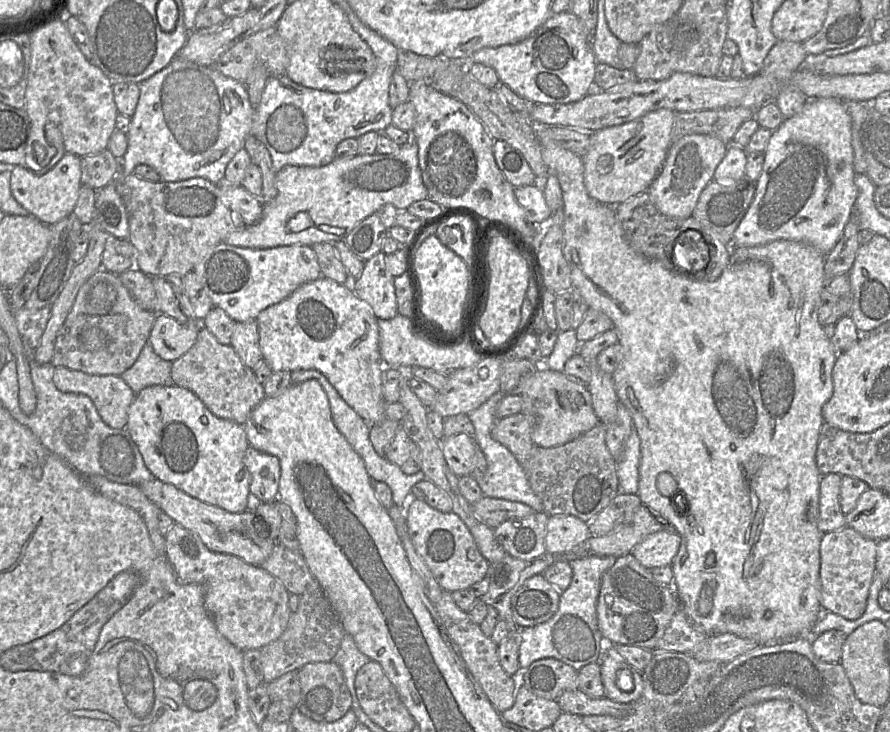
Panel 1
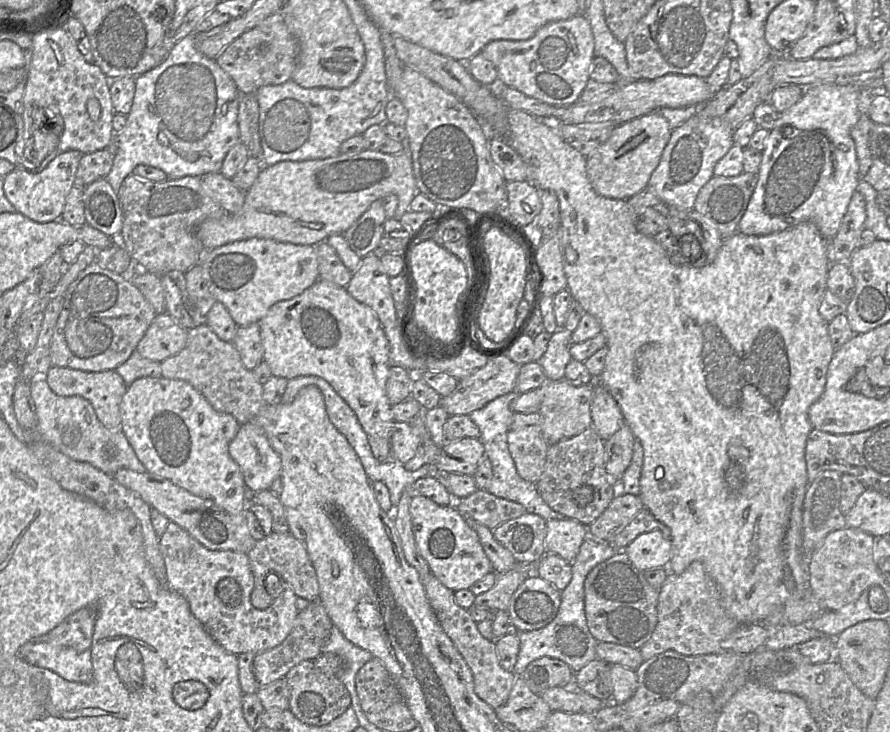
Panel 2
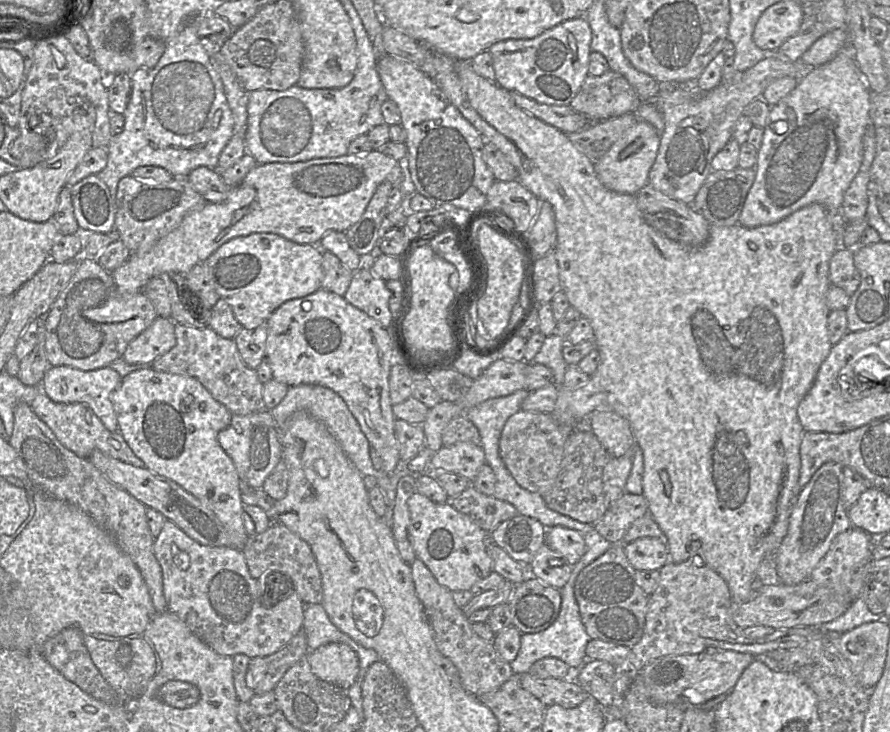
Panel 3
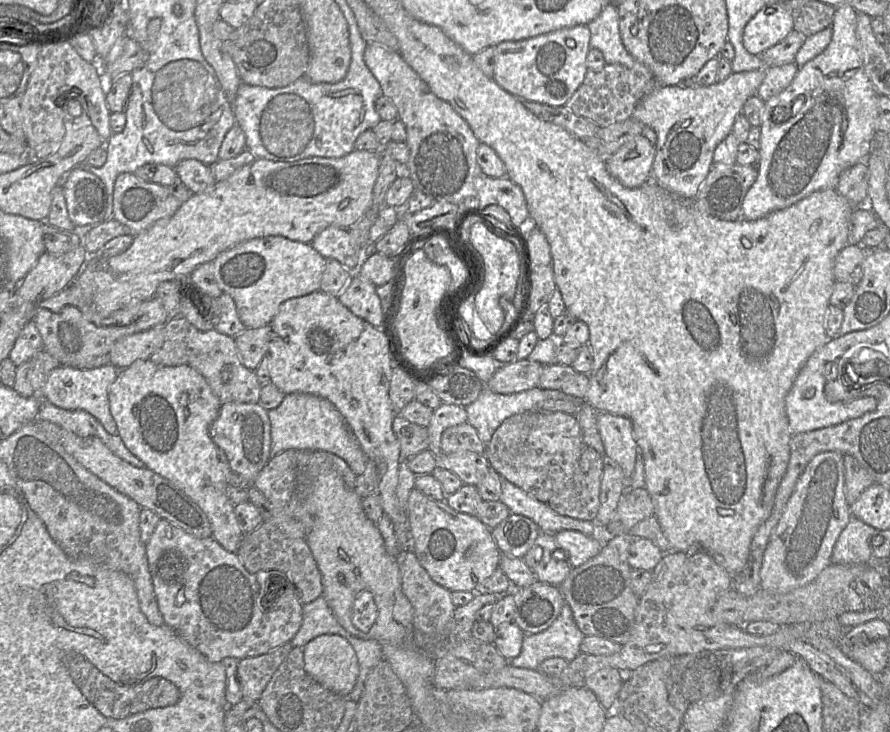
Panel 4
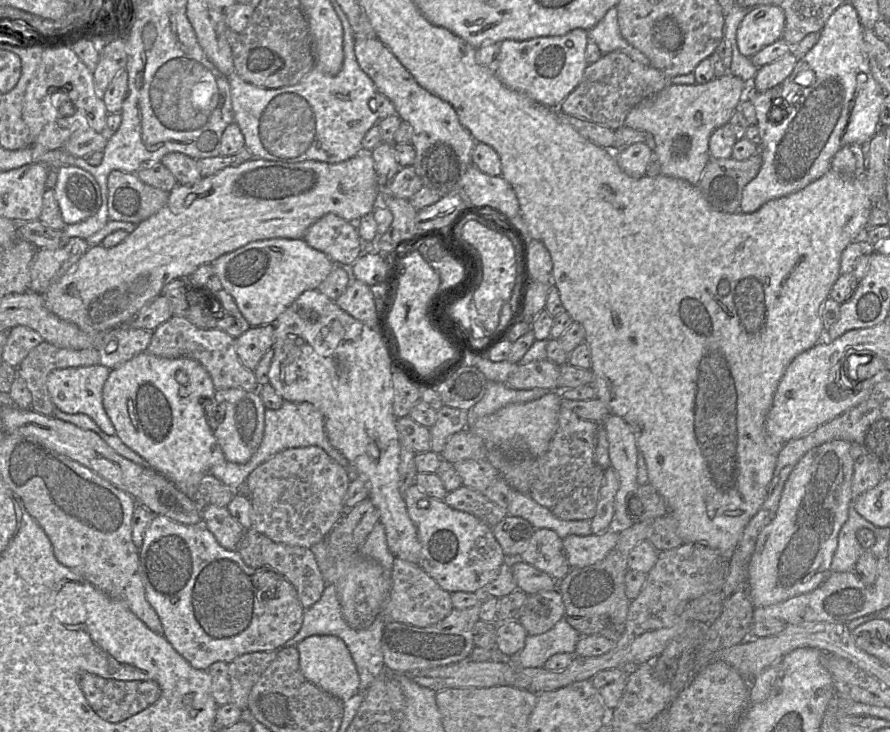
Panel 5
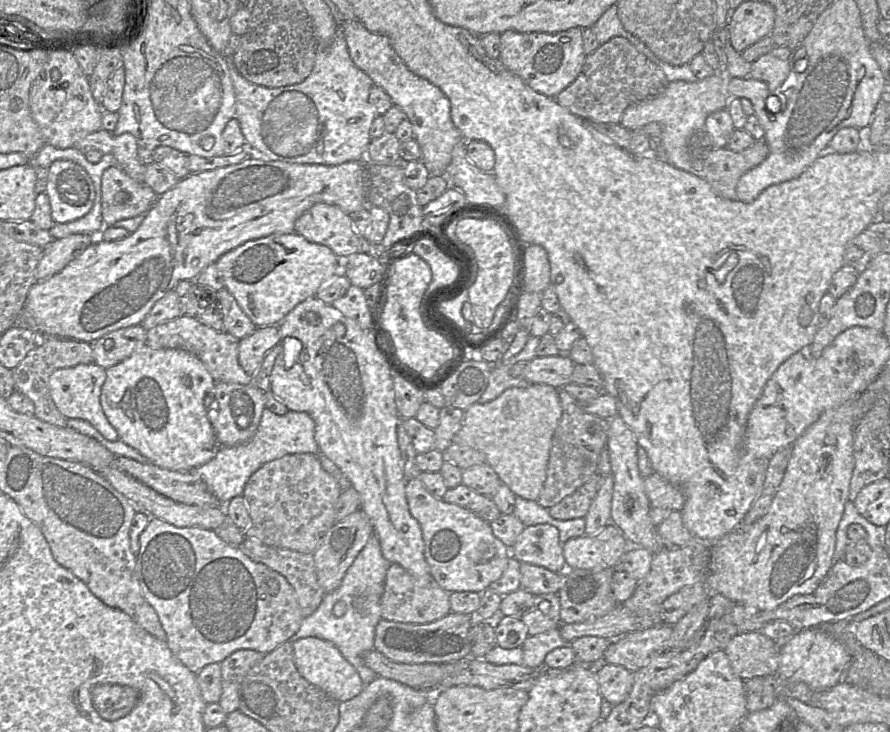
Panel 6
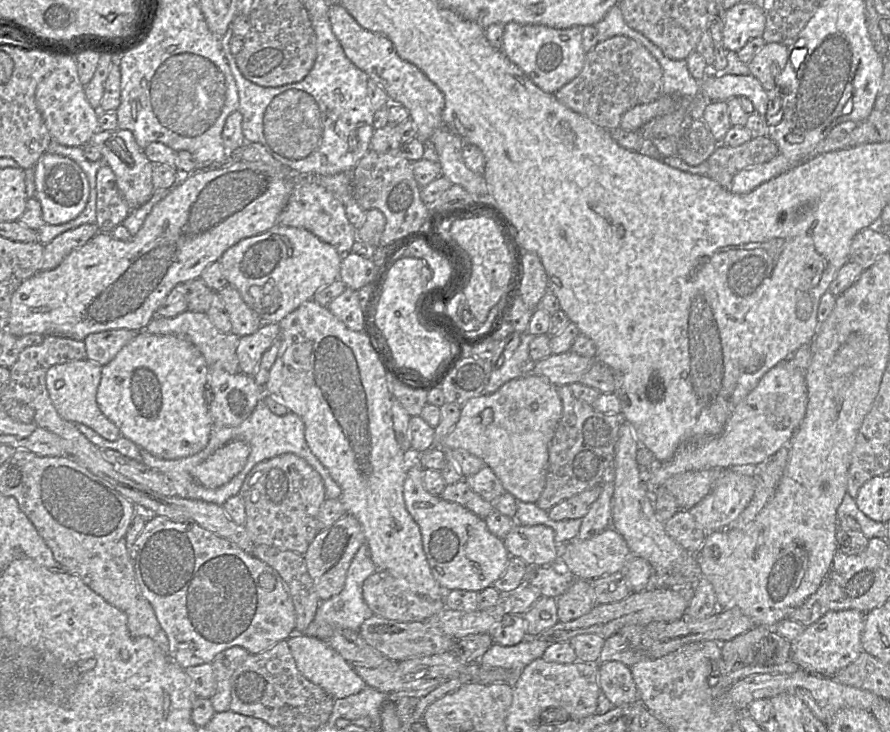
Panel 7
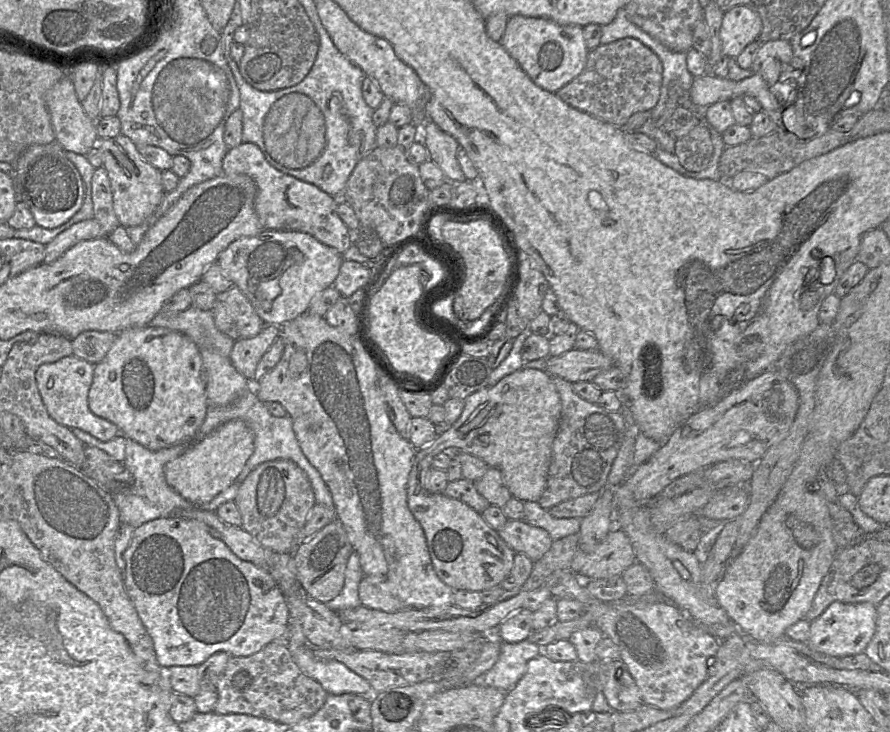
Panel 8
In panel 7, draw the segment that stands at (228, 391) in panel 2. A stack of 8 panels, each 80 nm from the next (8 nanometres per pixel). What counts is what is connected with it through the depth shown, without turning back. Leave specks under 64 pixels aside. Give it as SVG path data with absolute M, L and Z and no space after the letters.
M186 310L173 318L153 317L145 331L158 335L177 335L190 341L203 355L209 368L220 368L228 373L240 372L236 354L239 336L234 333L222 333L211 322L206 313Z

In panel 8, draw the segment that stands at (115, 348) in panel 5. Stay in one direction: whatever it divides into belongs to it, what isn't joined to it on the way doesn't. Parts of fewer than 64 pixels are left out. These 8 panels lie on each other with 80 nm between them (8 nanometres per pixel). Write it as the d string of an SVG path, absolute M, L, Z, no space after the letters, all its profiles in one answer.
M88 330L72 339L73 354L97 364L104 359L112 347L117 333Z

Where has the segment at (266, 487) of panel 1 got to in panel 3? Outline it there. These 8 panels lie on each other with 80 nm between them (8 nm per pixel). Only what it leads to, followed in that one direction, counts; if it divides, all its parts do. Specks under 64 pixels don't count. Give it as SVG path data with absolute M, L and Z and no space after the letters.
M269 410L249 415L232 415L230 424L219 432L218 442L232 459L239 478L251 488L261 489L265 479L281 460L279 426Z

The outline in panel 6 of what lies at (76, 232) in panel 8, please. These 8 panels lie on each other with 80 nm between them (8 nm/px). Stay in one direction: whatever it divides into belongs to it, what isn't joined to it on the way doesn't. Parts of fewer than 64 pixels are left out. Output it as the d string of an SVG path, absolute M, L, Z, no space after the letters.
M71 234L56 239L43 248L42 257L36 268L36 280L44 281L60 272L79 256L96 236L91 234Z

